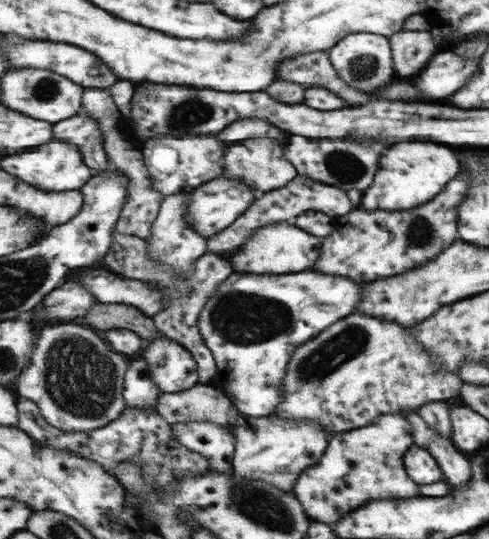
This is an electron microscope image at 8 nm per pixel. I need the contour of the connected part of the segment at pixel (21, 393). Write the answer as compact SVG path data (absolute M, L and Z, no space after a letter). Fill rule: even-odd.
M47 324L38 338L32 363L16 382L18 397L37 403L41 414L65 432L97 430L122 416L128 407L124 389L130 369L125 353L115 351L103 334L77 324Z

